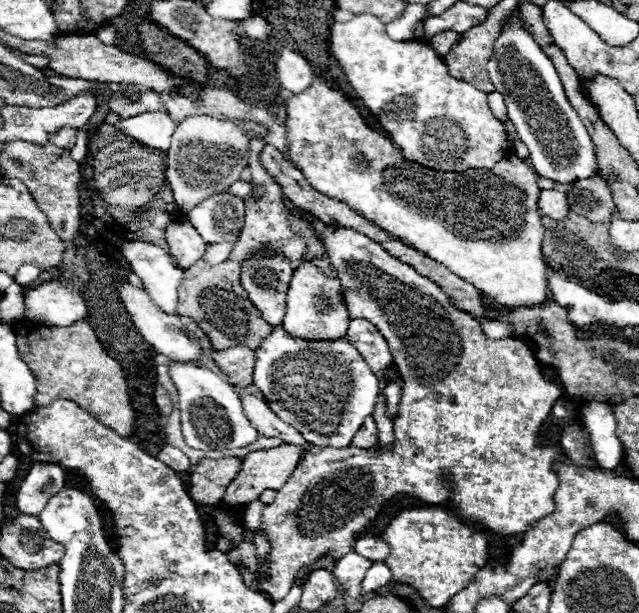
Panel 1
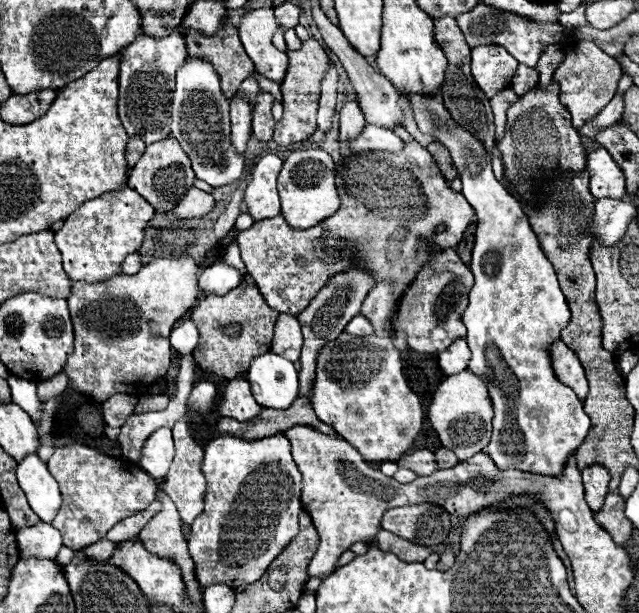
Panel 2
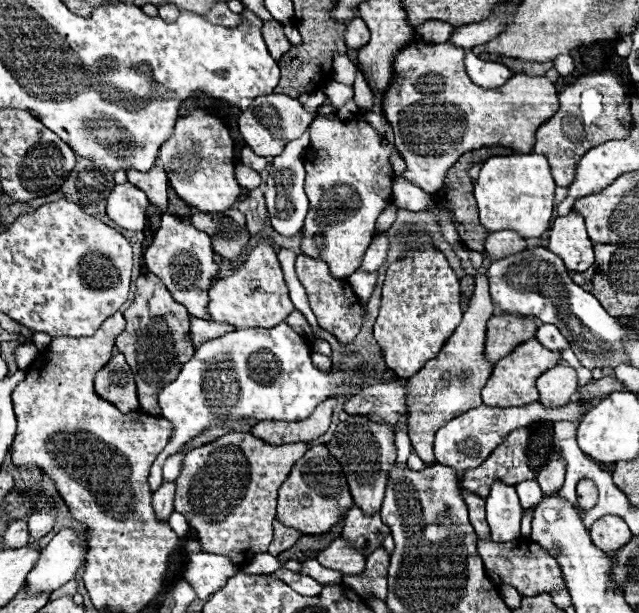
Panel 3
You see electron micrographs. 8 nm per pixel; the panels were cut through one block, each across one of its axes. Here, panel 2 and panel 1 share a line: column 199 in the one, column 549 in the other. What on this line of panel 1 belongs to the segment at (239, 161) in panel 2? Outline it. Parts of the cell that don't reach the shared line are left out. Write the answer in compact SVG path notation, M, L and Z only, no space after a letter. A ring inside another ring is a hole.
M518 8L510 20L504 22L500 36L494 40L494 52L486 68L494 88L504 96L510 122L530 150L530 164L540 176L560 184L570 184L576 178L588 178L594 174L598 160L590 134L570 106L552 60L542 52L532 32L524 28Z

